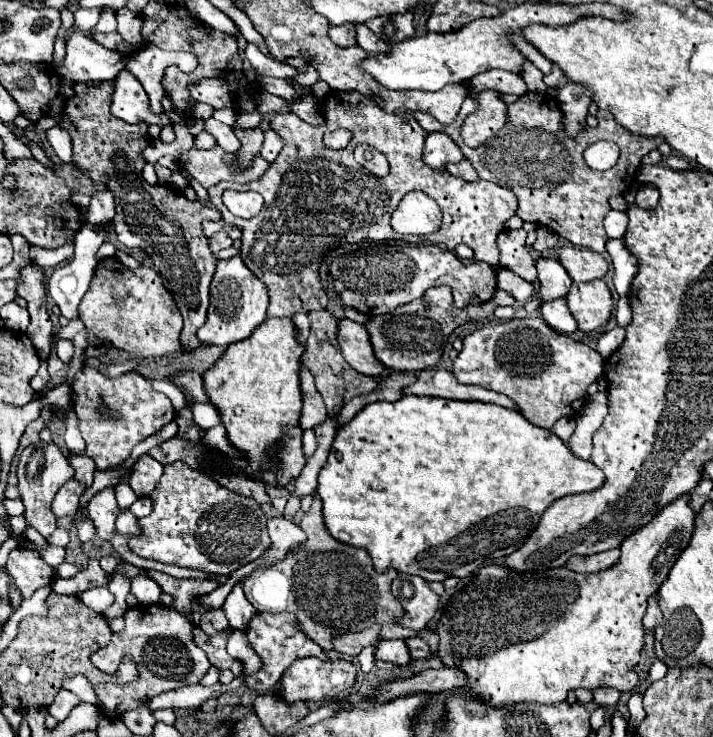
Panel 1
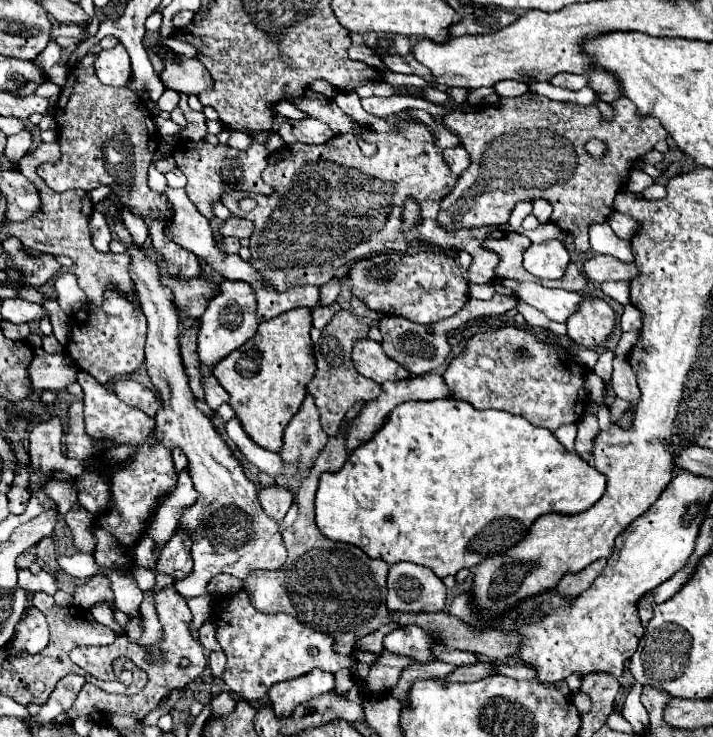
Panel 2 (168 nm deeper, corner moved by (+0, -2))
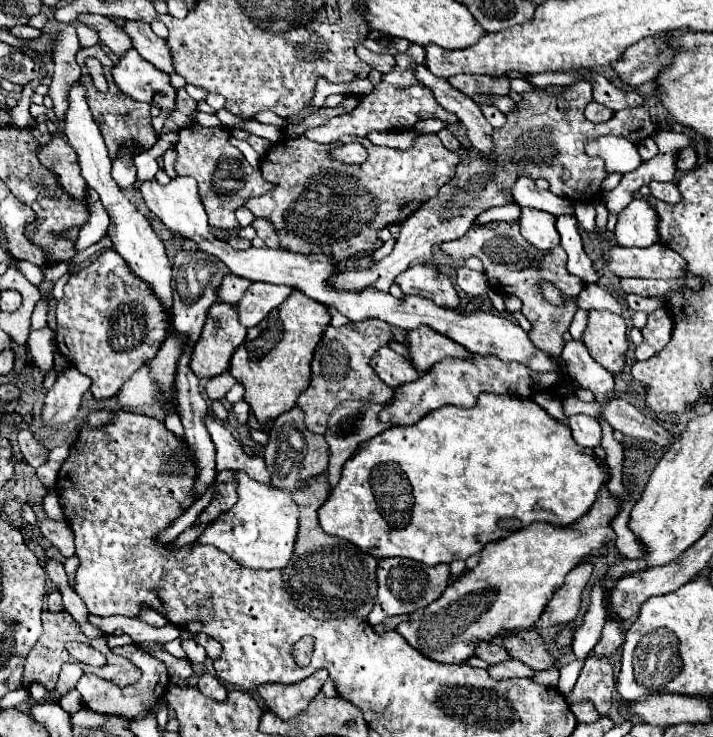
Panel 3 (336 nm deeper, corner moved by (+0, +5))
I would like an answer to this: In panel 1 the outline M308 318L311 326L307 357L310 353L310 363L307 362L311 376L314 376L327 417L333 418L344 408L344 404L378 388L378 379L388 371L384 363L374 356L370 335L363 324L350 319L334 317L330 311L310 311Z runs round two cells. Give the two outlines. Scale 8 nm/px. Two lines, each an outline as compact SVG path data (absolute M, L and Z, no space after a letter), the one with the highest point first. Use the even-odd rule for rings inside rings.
M320 310L308 312L308 318L311 326L307 349L307 357L310 353L310 363L307 362L307 365L311 376L314 376L317 390L324 400L327 417L333 418L344 408L344 404L354 400L354 397L374 392L378 388L378 379L358 373L346 362L337 339L340 328L338 317L334 317L330 311Z
M342 318L337 339L346 362L358 373L379 379L388 371L384 363L374 356L365 325Z

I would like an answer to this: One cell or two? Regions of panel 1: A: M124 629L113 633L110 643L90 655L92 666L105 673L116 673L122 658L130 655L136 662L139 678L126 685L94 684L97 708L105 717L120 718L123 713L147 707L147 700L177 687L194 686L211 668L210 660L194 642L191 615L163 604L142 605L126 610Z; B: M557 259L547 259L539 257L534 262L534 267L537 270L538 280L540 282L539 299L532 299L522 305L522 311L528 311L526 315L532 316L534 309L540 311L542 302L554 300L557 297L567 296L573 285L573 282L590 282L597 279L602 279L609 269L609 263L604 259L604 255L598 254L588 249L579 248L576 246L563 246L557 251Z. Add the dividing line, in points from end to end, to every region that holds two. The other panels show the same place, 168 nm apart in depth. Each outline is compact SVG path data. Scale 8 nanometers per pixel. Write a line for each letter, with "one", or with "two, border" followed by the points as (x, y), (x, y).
A: one
B: two, border (557, 259), (565, 270), (573, 281)

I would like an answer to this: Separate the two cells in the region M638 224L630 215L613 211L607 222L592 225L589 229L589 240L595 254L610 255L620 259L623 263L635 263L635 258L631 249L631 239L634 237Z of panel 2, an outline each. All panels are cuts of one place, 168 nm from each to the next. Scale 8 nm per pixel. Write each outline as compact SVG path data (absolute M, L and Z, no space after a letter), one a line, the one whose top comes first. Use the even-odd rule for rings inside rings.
M615 210L609 215L607 222L614 234L620 239L625 239L625 241L631 241L638 228L636 220L630 215Z
M608 222L592 225L589 240L595 254L610 255L623 263L635 263L630 241L618 238Z

